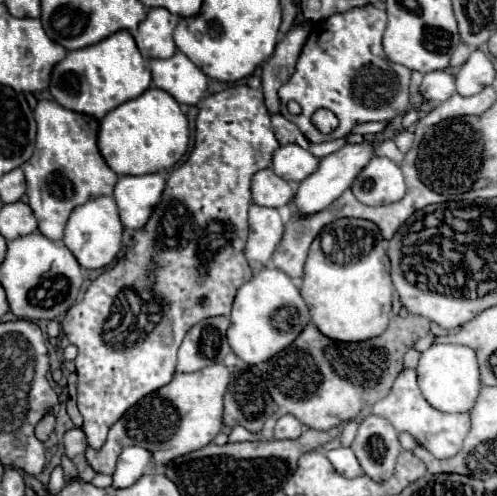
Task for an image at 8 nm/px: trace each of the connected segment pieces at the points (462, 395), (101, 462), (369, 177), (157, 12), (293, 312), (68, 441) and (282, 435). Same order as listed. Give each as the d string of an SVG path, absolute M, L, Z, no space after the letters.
M432 345L420 355L416 375L424 399L434 409L444 413L470 411L480 393L480 373L476 353L464 345Z
M222 363L208 365L206 369L194 373L176 373L168 385L160 387L156 393L146 395L134 407L130 407L126 417L118 419L110 427L108 439L100 449L86 449L88 465L96 473L112 475L118 455L128 445L148 449L156 467L166 467L176 457L206 447L222 429L222 397L228 383L230 373Z
M372 157L372 161L356 177L352 191L364 205L388 205L406 195L406 183L394 161L386 157Z
M158 7L150 9L148 17L138 27L148 57L152 59L170 59L176 53L176 45L172 41L172 33L178 25L180 17L172 15L170 11Z
M266 267L238 289L226 337L236 357L248 365L258 365L290 345L308 321L308 307L300 297L300 291L294 287L292 279L286 277L286 273L280 269Z
M72 429L64 435L64 449L66 449L68 459L74 459L78 453L84 453L86 447L88 443L86 443L86 435L82 429Z
M284 415L274 427L274 439L298 439L304 431L306 427L298 419L294 419L292 415Z

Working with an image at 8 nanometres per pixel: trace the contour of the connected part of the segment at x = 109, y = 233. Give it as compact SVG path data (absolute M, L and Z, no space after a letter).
M96 197L74 209L66 223L64 245L74 253L84 269L102 269L114 261L122 247L122 223L112 197Z

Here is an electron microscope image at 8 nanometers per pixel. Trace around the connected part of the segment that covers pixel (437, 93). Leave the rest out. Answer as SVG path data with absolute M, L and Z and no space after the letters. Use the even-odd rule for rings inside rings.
M432 71L432 73L426 73L424 75L424 81L420 85L420 95L426 101L432 101L432 103L446 101L454 91L456 91L454 77L448 71Z

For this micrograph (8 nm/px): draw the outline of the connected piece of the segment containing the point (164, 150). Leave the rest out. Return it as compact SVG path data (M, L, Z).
M158 87L146 89L140 97L118 105L110 113L106 113L106 117L100 121L98 149L104 157L104 161L108 163L108 167L116 175L148 175L148 173L158 173L158 171L170 169L172 165L176 165L182 159L182 155L186 153L186 147L188 147L186 115L180 111L180 105L174 101L174 97L170 97L166 91L162 91Z

